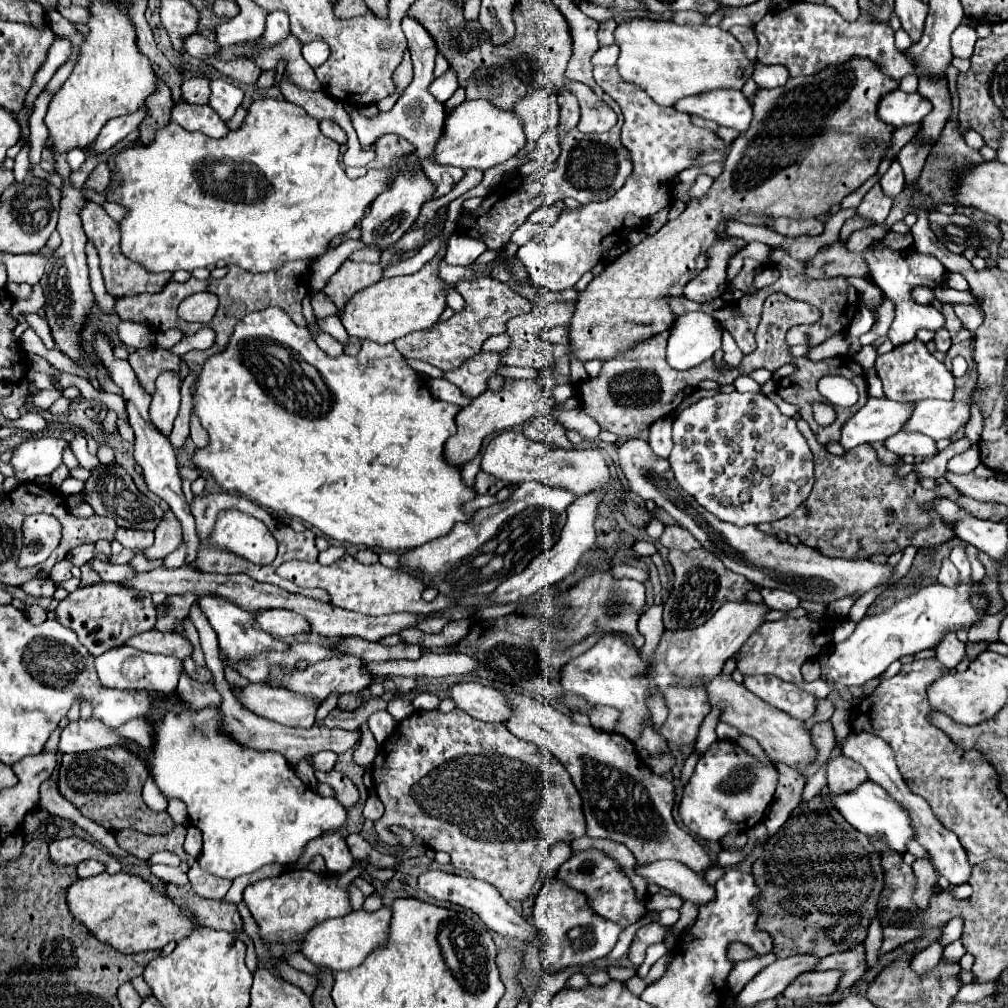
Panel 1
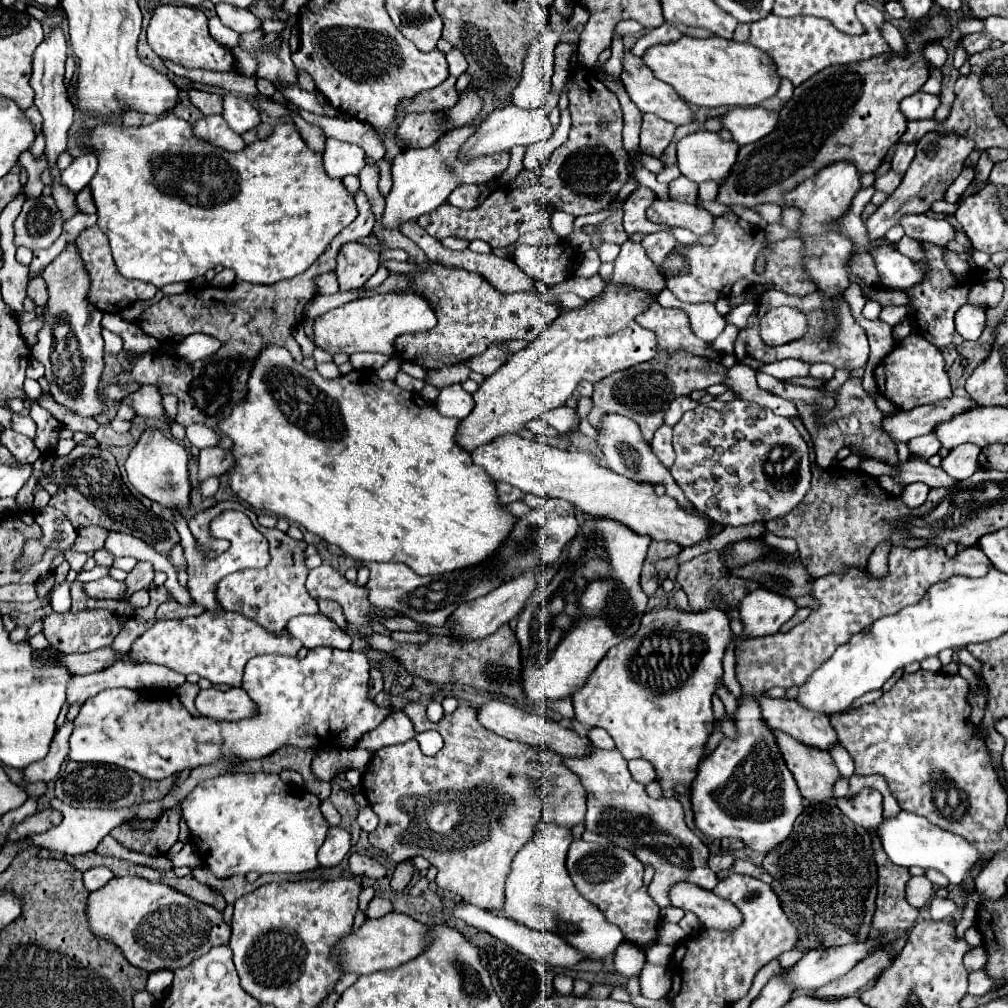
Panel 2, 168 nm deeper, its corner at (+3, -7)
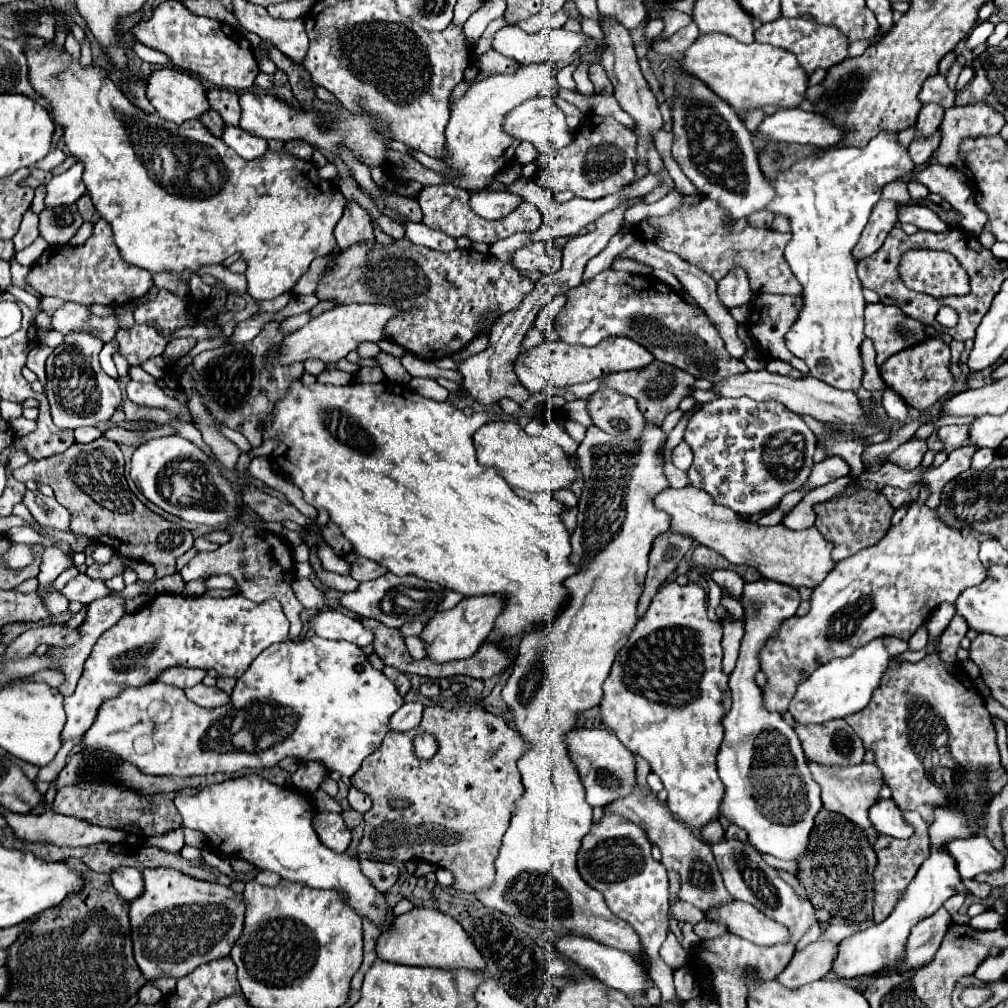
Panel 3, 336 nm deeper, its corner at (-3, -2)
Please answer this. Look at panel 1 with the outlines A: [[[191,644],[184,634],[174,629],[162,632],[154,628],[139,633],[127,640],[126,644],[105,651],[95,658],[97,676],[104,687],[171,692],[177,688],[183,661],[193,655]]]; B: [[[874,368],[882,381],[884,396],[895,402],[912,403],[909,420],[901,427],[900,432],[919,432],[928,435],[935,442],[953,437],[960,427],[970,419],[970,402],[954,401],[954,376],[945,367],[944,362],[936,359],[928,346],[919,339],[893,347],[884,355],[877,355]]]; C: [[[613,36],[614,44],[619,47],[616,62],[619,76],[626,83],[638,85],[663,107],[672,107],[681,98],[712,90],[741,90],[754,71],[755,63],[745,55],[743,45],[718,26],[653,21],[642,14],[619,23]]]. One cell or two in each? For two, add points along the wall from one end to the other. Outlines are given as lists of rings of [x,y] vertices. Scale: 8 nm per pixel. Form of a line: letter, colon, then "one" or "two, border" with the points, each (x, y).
A: two, border (125, 644), (147, 653), (173, 655), (183, 660)
B: two, border (952, 400), (923, 398), (912, 403)
C: one

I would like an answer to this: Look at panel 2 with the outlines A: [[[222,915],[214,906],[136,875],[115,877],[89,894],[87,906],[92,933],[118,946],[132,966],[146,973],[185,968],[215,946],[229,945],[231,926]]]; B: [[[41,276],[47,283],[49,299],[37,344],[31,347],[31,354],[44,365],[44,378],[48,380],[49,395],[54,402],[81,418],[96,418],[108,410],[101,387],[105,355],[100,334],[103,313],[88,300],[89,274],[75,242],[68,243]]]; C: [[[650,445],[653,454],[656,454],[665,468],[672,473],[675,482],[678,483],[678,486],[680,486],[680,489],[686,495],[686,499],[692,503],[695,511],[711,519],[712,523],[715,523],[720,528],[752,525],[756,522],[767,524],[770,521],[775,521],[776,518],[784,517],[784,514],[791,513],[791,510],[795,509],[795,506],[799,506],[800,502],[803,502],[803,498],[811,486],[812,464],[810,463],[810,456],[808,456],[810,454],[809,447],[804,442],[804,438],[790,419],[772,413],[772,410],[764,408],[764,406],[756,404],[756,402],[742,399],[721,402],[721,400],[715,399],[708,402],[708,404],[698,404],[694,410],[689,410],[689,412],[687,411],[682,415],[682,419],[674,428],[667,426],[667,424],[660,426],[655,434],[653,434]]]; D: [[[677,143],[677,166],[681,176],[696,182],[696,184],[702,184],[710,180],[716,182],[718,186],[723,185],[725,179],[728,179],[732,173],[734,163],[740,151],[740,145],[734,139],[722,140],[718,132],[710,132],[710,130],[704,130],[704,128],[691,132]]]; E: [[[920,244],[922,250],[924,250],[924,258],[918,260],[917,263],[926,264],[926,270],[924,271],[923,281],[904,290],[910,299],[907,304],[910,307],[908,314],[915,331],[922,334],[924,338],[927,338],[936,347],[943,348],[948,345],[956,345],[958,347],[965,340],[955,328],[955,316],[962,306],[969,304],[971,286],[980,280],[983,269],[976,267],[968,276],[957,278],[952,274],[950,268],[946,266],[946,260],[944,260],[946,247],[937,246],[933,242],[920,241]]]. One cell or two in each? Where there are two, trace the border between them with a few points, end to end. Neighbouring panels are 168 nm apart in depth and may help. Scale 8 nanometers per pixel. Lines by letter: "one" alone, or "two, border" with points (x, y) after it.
A: one
B: one
C: two, border (673, 428), (671, 445), (676, 454), (669, 471)
D: one
E: one

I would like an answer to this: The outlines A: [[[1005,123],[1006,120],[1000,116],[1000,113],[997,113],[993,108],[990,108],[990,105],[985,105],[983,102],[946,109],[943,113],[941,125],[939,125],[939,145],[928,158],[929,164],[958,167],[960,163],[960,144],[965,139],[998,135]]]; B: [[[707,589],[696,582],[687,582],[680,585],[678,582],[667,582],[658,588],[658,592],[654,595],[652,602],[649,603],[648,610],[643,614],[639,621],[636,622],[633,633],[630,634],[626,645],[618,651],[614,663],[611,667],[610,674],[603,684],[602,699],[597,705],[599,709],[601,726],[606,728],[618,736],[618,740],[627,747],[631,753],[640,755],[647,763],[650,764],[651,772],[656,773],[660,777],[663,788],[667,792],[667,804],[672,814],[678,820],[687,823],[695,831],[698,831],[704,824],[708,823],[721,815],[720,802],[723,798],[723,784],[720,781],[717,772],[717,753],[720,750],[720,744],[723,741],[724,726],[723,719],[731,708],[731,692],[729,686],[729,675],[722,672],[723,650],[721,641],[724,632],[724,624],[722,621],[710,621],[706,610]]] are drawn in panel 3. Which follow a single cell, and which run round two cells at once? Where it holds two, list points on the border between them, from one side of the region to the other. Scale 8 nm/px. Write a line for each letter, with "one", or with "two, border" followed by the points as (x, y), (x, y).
A: one
B: one

